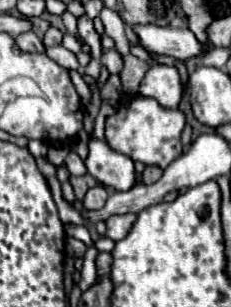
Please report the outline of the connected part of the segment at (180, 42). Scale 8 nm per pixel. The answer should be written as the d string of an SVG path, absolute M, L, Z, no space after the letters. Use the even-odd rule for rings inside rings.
M135 25L133 33L137 35L135 45L141 45L151 55L167 55L179 61L201 55L207 51L187 27L157 27L157 25Z

